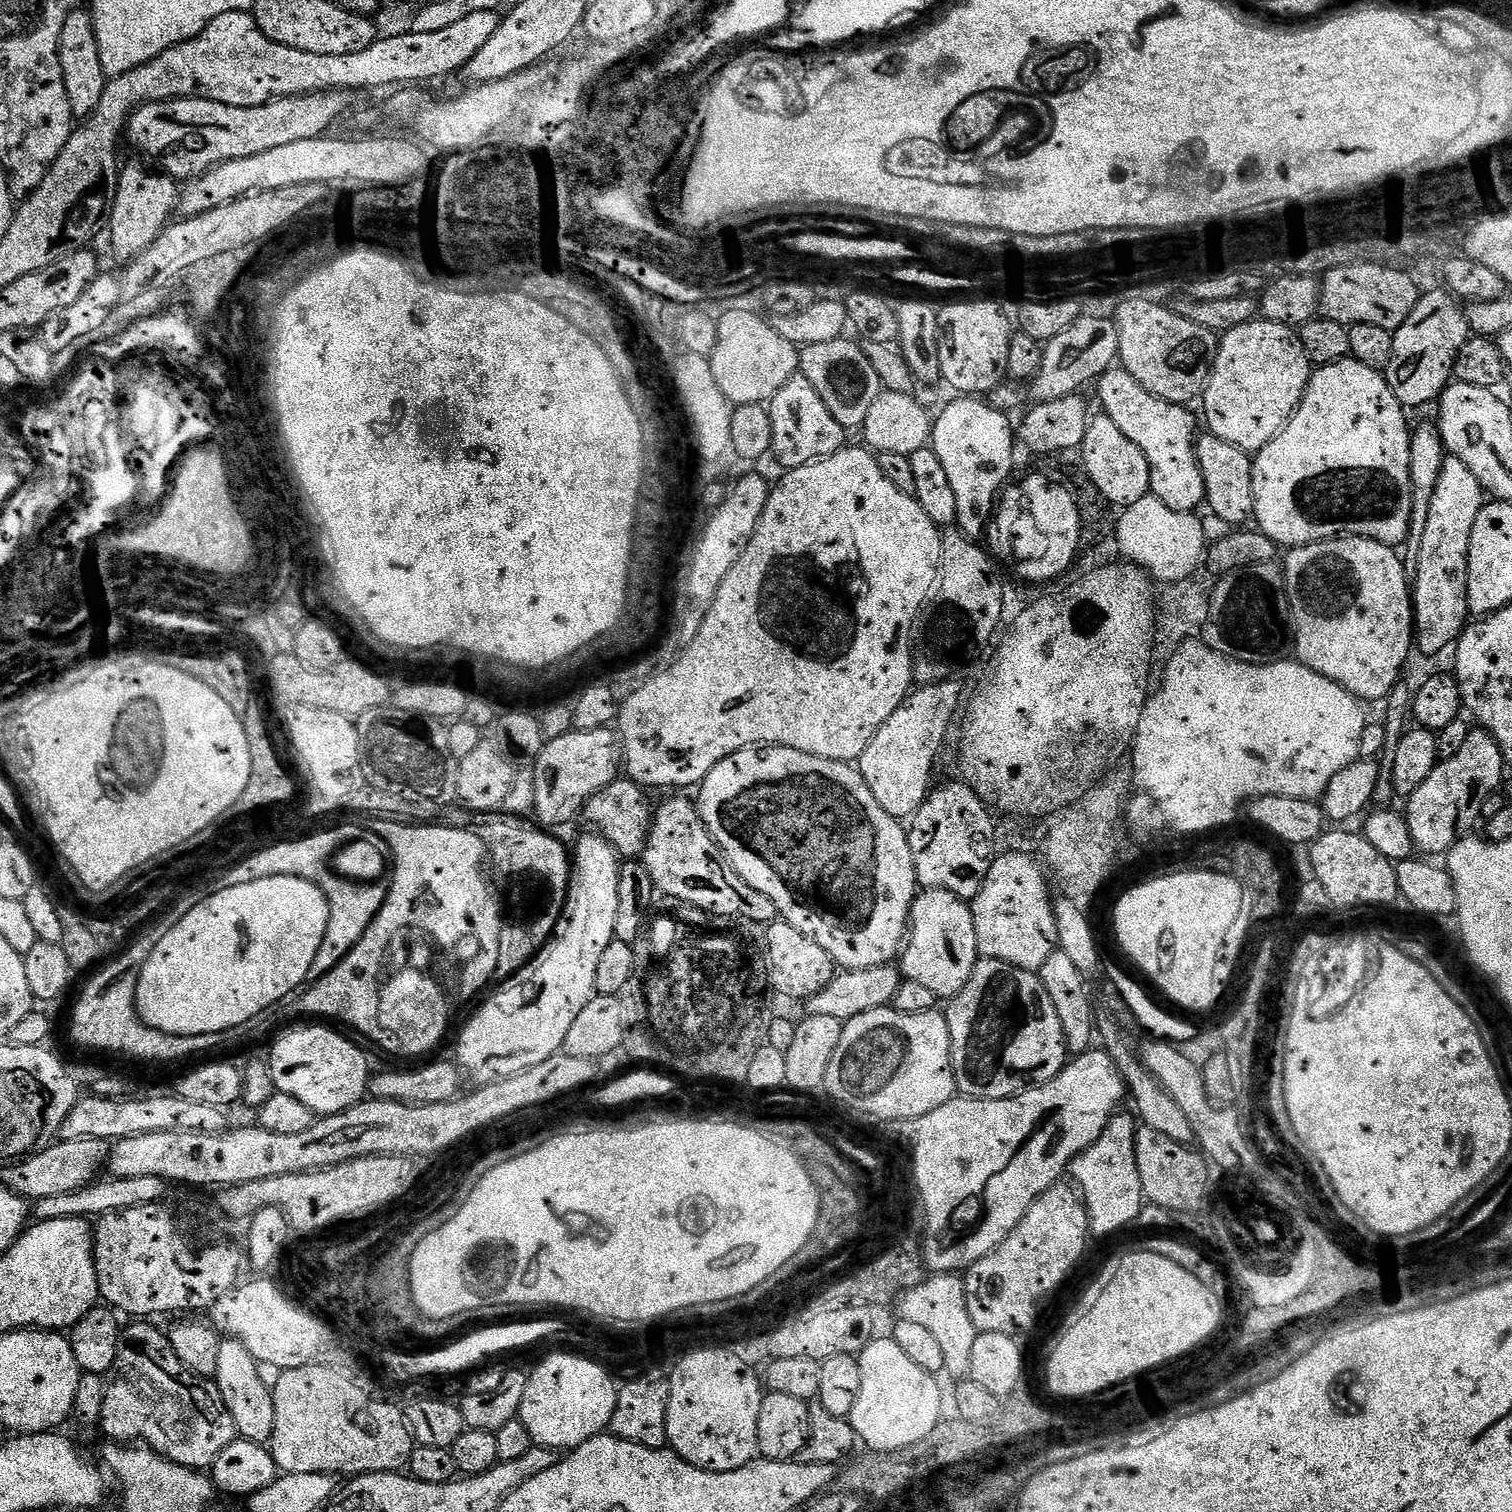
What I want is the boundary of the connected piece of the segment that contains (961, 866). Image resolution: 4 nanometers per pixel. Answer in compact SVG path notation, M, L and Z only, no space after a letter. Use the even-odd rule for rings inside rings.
M957 782L933 787L906 828L917 885L921 889L944 890L965 902L975 900L993 861L989 857L993 821L989 805L973 794L967 784Z

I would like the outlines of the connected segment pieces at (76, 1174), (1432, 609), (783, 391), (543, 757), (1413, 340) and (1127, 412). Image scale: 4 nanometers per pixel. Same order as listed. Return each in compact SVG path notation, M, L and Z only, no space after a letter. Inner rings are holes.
M60 1140L49 1148L41 1147L31 1154L17 1159L4 1172L3 1187L9 1188L17 1196L35 1202L50 1198L53 1194L68 1194L85 1188L97 1179L96 1171L106 1160L106 1148L99 1140Z
M1448 456L1441 468L1441 476L1438 478L1437 486L1434 489L1434 496L1430 501L1429 517L1426 521L1426 530L1423 531L1421 549L1418 552L1417 568L1414 573L1414 583L1412 589L1412 610L1414 613L1414 644L1424 656L1436 656L1439 652L1444 652L1453 647L1456 641L1460 639L1460 635L1464 633L1466 625L1470 620L1468 611L1468 547L1470 546L1470 530L1474 530L1474 518L1478 518L1478 514L1484 509L1486 503L1486 493L1484 487L1478 482L1478 478L1474 478L1474 474L1470 474L1470 466L1466 466L1466 462L1462 462L1458 458Z
M797 374L789 378L767 405L772 431L771 455L777 456L781 469L791 470L812 464L815 460L830 458L845 447L846 429L822 402L818 390L810 386L810 378Z
M608 726L594 730L571 730L561 737L549 739L534 759L534 765L532 808L536 811L535 823L540 826L564 824L574 819L579 810L581 813L589 797L618 779L617 733Z
M1425 291L1421 295L1420 301L1414 306L1410 318L1406 318L1406 322L1402 322L1402 326L1392 332L1394 350L1390 354L1390 362L1386 369L1388 385L1390 390L1394 390L1394 398L1398 398L1398 402L1408 410L1439 401L1441 394L1453 379L1458 354L1465 342L1470 339L1470 325L1465 309L1463 307L1460 309L1456 305L1459 304L1457 297L1447 291L1439 291Z
M1113 366L1100 375L1095 385L1100 395L1103 415L1109 416L1146 454L1150 466L1150 492L1175 512L1196 512L1205 503L1202 470L1196 461L1196 420L1183 404L1171 404L1154 394L1150 394L1123 366Z

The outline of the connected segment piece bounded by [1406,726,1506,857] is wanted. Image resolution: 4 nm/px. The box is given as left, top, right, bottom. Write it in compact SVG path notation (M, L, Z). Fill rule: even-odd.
M1473 727L1473 732L1460 744L1460 749L1449 760L1441 759L1436 769L1407 797L1409 832L1417 849L1432 856L1443 857L1451 852L1456 841L1469 835L1488 800L1488 795L1501 787L1505 779L1504 755L1493 736L1484 728Z

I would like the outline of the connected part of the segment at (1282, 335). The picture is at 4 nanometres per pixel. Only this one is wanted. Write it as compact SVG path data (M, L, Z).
M1253 318L1247 324L1228 330L1219 337L1216 359L1212 362L1212 370L1208 373L1208 382L1202 393L1207 431L1222 438L1222 442L1238 446L1243 452L1259 452L1262 446L1284 431L1288 419L1294 415L1300 399L1308 389L1308 380L1313 371L1314 364L1309 360L1299 335L1291 327L1263 318Z

